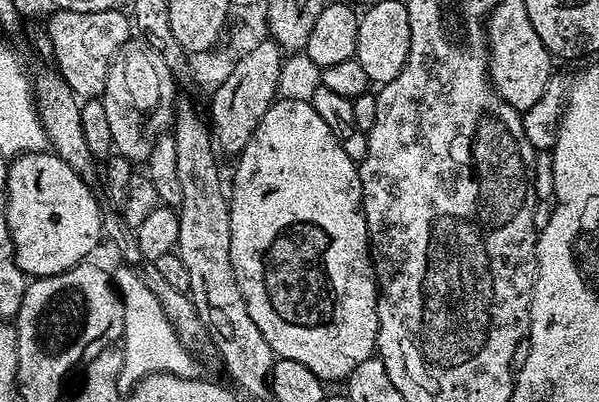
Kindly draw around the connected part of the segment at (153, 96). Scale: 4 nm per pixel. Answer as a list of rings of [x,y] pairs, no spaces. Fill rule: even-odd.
[[[130,40],[118,50],[107,72],[107,84],[99,101],[107,111],[113,148],[134,164],[144,163],[155,144],[170,133],[177,113],[178,83],[166,61],[142,40]]]

